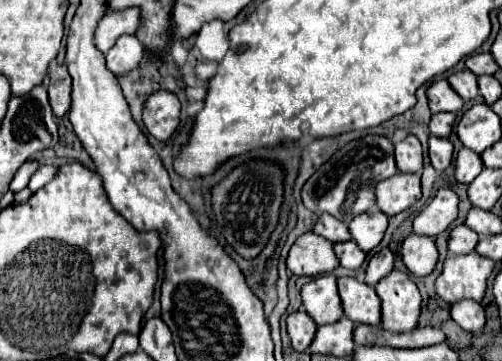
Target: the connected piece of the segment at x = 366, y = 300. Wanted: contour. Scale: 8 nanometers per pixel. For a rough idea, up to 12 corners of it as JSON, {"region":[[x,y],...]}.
{"region":[[355,277],[337,285],[345,317],[353,323],[381,323],[375,287]]}

